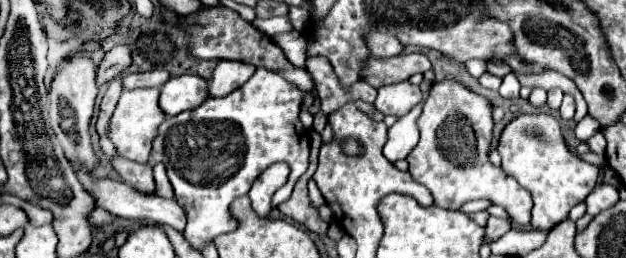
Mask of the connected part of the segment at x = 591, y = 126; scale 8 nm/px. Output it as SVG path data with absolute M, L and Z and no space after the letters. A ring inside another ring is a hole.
M586 115L582 121L578 121L578 125L576 125L576 137L578 139L582 139L582 141L588 141L594 133L598 133L600 131L600 123L594 119L594 117L590 117L590 115Z

